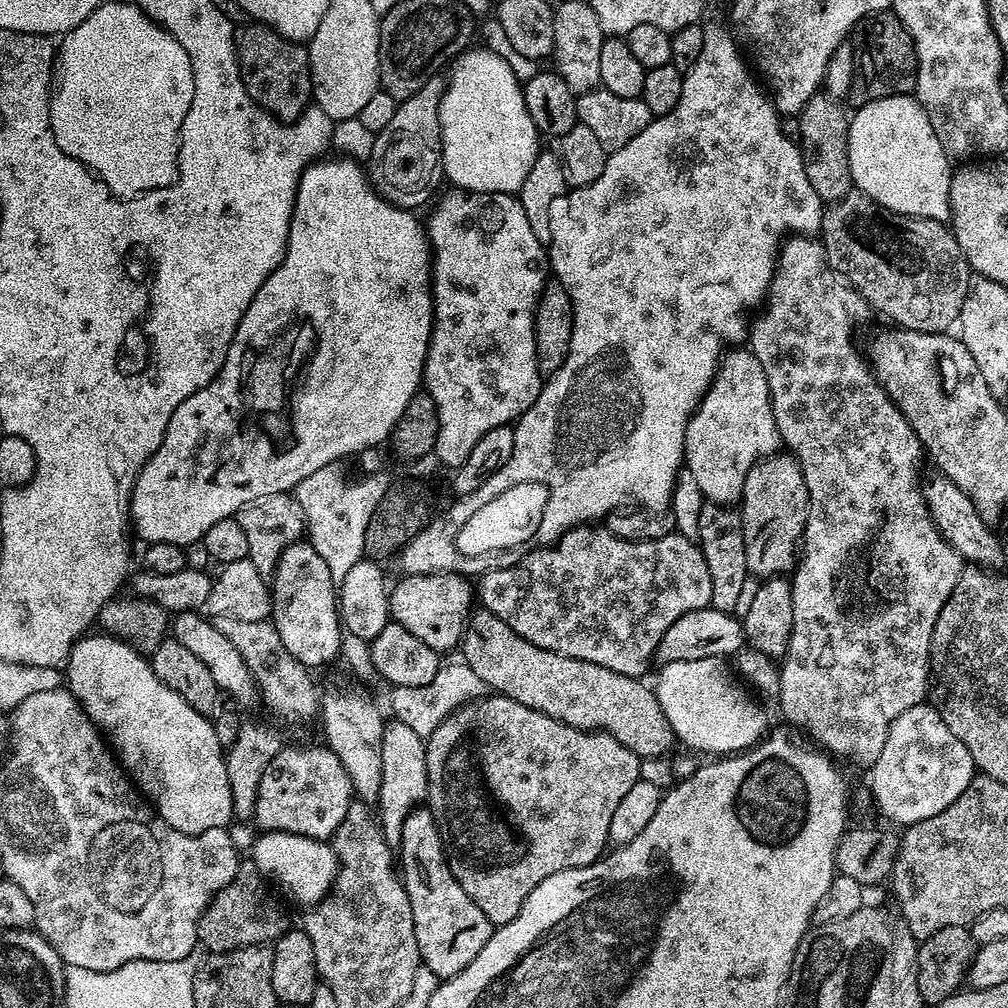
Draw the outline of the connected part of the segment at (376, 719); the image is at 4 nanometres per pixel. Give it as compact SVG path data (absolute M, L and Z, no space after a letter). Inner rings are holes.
M332 692L323 697L319 715L324 716L326 746L338 754L338 762L346 766L350 774L353 793L361 801L376 802L380 799L382 782L382 734L386 716L380 713L378 705L367 700L360 692Z

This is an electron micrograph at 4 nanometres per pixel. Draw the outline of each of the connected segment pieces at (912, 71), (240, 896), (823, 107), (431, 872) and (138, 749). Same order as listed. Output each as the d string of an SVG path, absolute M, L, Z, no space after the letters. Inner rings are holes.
M891 10L873 12L861 20L850 36L852 53L856 55L856 73L846 100L853 109L866 106L887 96L907 96L916 87L916 47L906 26Z
M251 862L241 863L240 868L230 878L222 890L208 904L208 909L200 916L196 939L201 949L213 952L229 952L245 948L251 944L271 945L290 930L288 916L284 908L272 897L273 889Z
M818 94L806 102L804 109L800 111L800 134L798 137L798 147L804 155L804 169L806 178L810 178L810 186L814 186L814 194L825 202L841 200L846 198L848 192L853 191L854 185L850 174L850 158L848 157L848 126L850 123L849 113L844 113L845 105L841 101L835 100L833 96Z
M418 806L406 818L402 826L402 838L398 849L398 866L402 871L404 889L410 898L410 914L414 914L414 938L418 938L418 954L423 967L430 969L441 981L449 980L452 976L457 976L474 958L478 958L478 950L490 942L494 931L494 925L474 906L470 894L458 886L458 878L448 865L448 859L444 853L444 843L440 837L440 831L436 825L436 820L432 817L432 810L427 806Z
M92 635L81 636L68 655L66 688L106 737L133 785L174 830L197 836L206 830L228 828L228 820L233 819L230 778L226 770L226 752L218 742L218 734L214 734L213 721L162 683L145 653L136 651L128 641L116 636Z

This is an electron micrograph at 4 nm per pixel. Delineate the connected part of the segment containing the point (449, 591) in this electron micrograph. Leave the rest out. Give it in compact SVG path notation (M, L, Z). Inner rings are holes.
M431 572L425 576L405 575L391 585L388 610L391 619L401 624L414 638L426 642L437 654L445 654L464 639L464 630L474 608L474 588L469 577L458 572Z

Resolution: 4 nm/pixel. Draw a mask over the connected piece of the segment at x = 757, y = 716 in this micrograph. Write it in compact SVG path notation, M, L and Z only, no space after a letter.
M727 659L670 662L659 670L660 677L654 684L656 697L670 722L673 737L686 747L696 752L739 754L760 743L769 731L763 710L748 697L749 689L738 679Z

